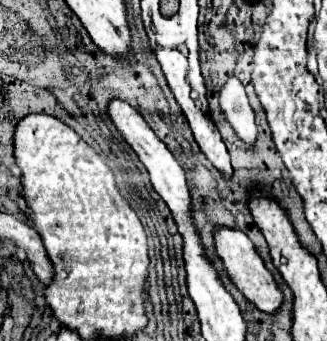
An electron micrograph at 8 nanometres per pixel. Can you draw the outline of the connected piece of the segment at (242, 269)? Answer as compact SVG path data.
M216 228L214 230L214 240L216 240L218 256L222 258L232 282L246 296L246 300L256 304L266 314L278 314L278 310L280 310L280 306L284 302L282 290L278 288L278 284L274 280L274 274L266 268L266 264L264 264L262 256L258 254L256 246L252 244L252 240L244 232L234 230L234 228Z

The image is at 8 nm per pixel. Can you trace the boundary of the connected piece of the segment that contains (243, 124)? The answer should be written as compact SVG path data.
M228 78L226 86L220 92L220 108L226 116L226 120L230 122L230 126L234 128L234 132L238 134L240 140L244 140L246 144L254 146L256 142L256 124L254 124L254 110L248 104L244 86L238 78Z

